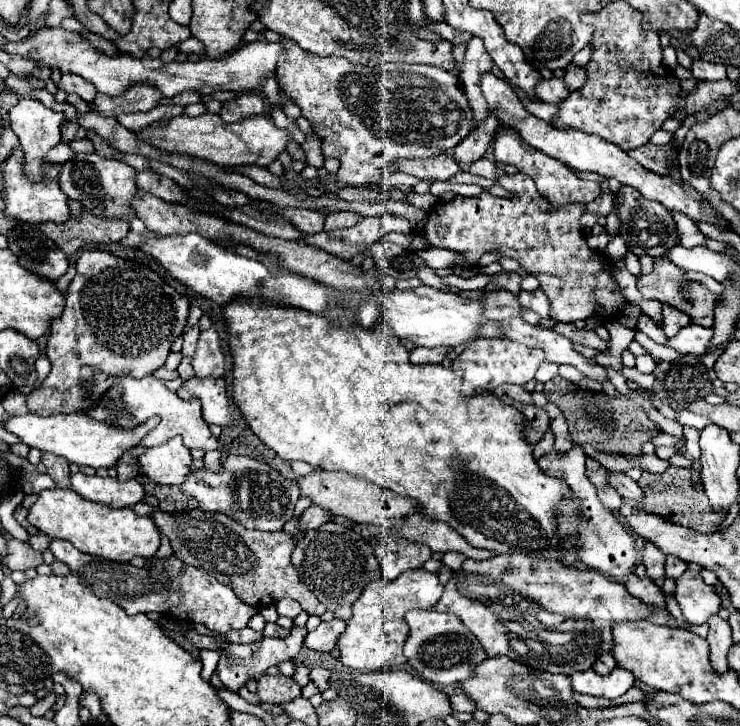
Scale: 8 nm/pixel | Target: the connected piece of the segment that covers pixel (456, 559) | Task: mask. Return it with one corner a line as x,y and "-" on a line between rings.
445,553
443,555
443,565
445,567
449,567
451,571
457,571
457,569
461,569
461,565
465,563
465,555
459,555
459,553

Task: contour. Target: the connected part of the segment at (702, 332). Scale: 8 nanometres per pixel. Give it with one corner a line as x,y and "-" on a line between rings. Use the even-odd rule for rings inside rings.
691,323
689,327
683,327
675,337
671,337
669,345
679,353
701,355
709,349
711,339
713,339
713,329
705,329
701,325

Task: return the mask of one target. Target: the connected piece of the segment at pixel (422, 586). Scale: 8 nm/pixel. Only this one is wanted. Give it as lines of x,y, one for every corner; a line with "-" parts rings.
425,569
405,571
393,583
385,583
383,579
369,583
355,601
353,617
347,623
345,633
339,637
341,663
357,671
401,669
407,663
403,655
403,643
409,635
405,613
411,609
431,609
441,593
443,585
439,583
437,573
427,573

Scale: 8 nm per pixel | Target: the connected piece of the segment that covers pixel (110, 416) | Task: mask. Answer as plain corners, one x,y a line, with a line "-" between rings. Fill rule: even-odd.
131,375
123,377
123,381
115,387
111,387
103,399
89,411
85,411
85,415
107,423
107,425
117,425
117,427
137,427
141,423
145,423
149,417
159,415
161,423
141,441
143,447
151,447
151,445
161,445
167,439
181,435
183,445
187,449
203,449
203,451
211,451
211,449
221,449
221,441
217,437
211,435
207,423
203,421
201,415
201,403
197,399
179,399
173,391
169,391
165,387
163,381
159,381
153,375
147,375
143,379
133,379

